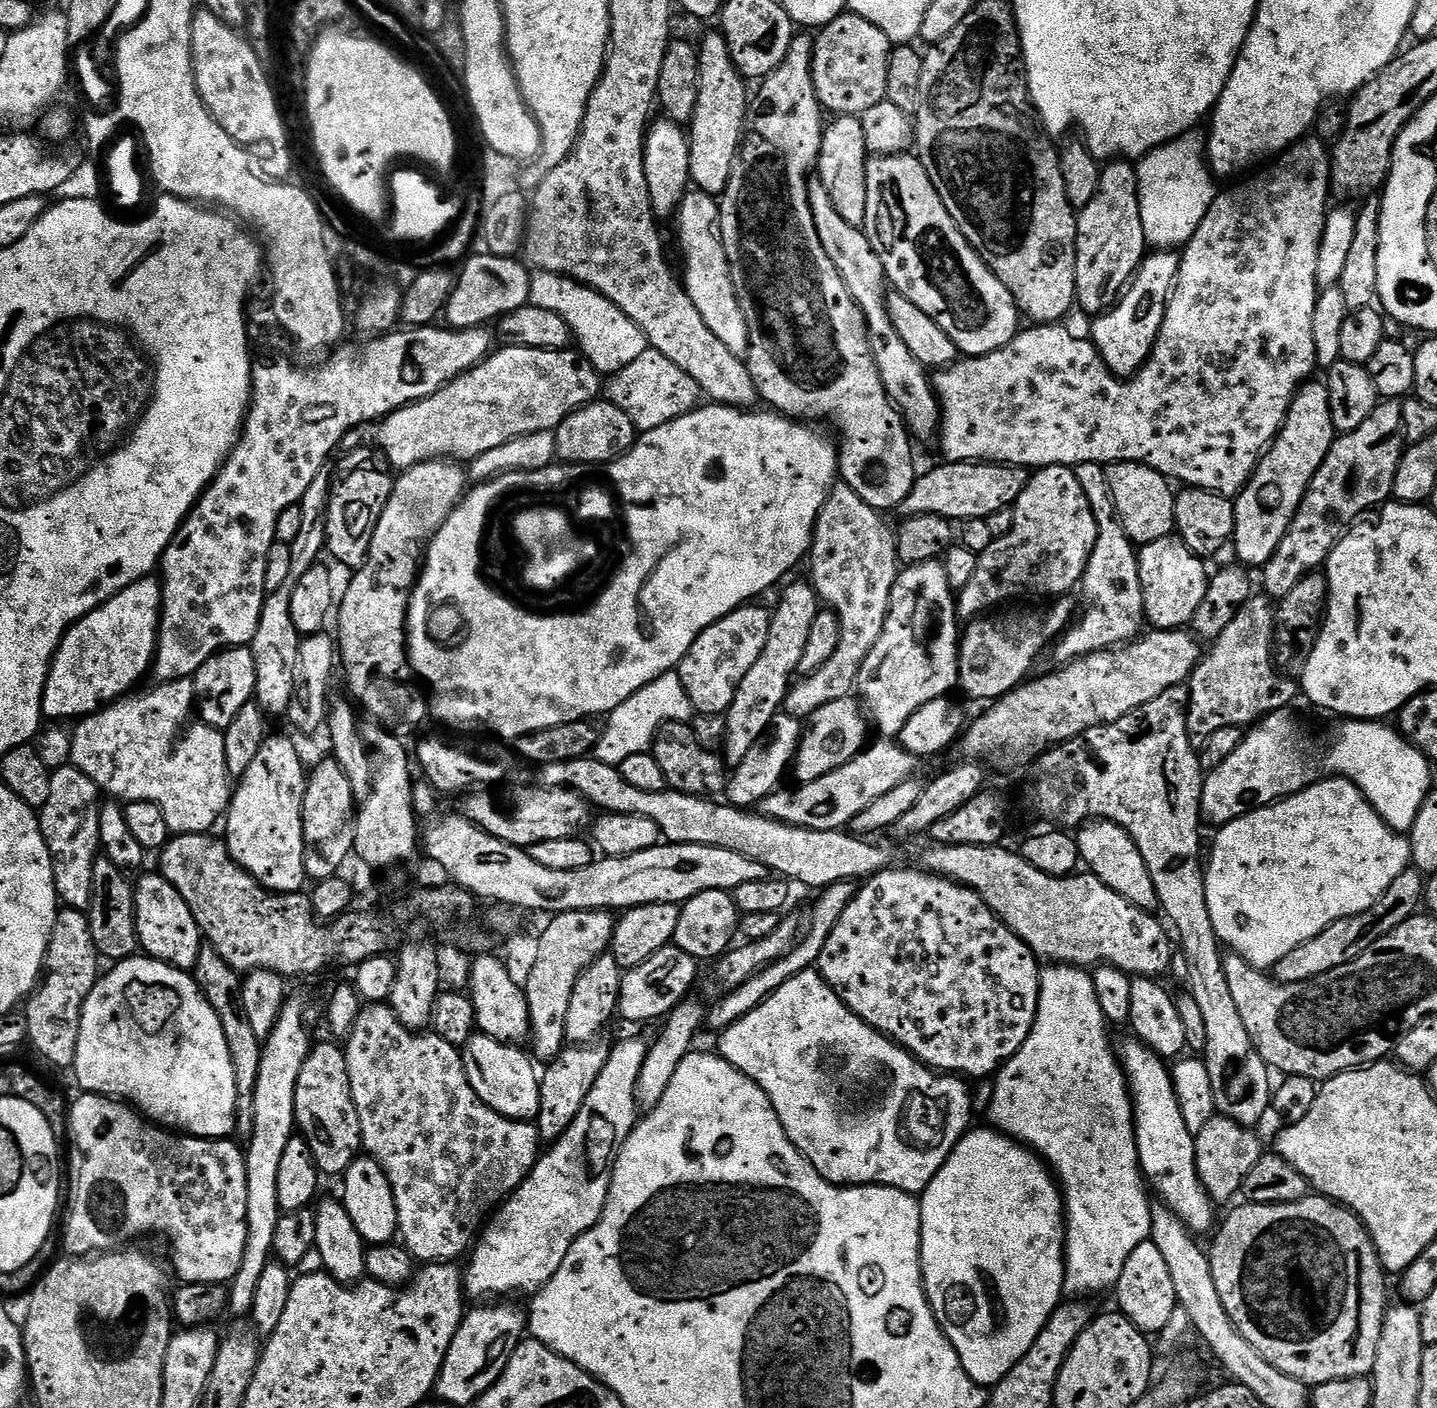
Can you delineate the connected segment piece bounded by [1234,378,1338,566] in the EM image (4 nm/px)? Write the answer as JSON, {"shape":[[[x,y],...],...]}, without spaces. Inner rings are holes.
{"shape":[[[1316,378],[1309,379],[1301,383],[1296,390],[1296,396],[1292,399],[1290,410],[1284,419],[1284,425],[1280,428],[1280,433],[1276,435],[1270,447],[1260,458],[1260,463],[1252,471],[1252,477],[1248,480],[1248,485],[1243,488],[1240,495],[1235,497],[1236,505],[1236,535],[1234,537],[1234,556],[1241,565],[1263,566],[1270,562],[1274,550],[1278,550],[1278,542],[1286,534],[1290,522],[1296,517],[1296,512],[1300,508],[1302,498],[1326,454],[1330,454],[1330,446],[1336,440],[1338,433],[1332,415],[1330,414],[1330,394],[1327,383],[1316,381]]]}

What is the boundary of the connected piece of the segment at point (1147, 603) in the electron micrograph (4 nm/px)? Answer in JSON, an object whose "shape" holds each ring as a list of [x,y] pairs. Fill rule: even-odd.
{"shape":[[[1179,535],[1163,536],[1139,549],[1140,581],[1144,595],[1144,615],[1156,630],[1180,630],[1191,625],[1194,610],[1206,598],[1210,568],[1195,556]]]}

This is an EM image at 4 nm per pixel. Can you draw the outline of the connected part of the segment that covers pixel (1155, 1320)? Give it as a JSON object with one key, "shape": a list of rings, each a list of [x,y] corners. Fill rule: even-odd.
{"shape":[[[1151,1238],[1134,1246],[1134,1254],[1126,1258],[1126,1266],[1122,1266],[1122,1274],[1116,1283],[1114,1295],[1117,1304],[1115,1307],[1140,1332],[1159,1334],[1166,1326],[1178,1306],[1174,1278],[1170,1278],[1170,1266],[1166,1266],[1166,1258],[1162,1258],[1162,1250],[1154,1246]]]}

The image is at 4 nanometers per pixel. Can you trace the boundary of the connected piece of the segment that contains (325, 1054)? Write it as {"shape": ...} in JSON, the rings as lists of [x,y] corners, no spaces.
{"shape":[[[324,1044],[320,1052],[309,1051],[306,1070],[298,1074],[296,1084],[296,1123],[313,1155],[313,1162],[326,1177],[339,1177],[361,1155],[358,1110],[350,1090],[350,1074],[339,1047]]]}

